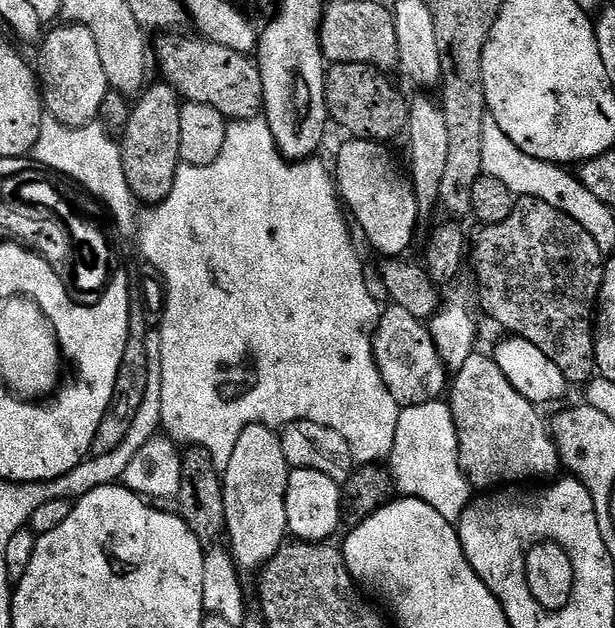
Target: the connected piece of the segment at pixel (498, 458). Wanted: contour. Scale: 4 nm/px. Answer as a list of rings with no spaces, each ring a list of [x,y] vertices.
[[[474,353],[470,361],[455,372],[446,399],[456,422],[461,471],[473,488],[484,487],[480,489],[524,485],[527,479],[551,480],[562,464],[549,424],[536,412],[539,411],[537,404],[526,401],[526,397],[506,381],[506,373],[498,369],[495,358],[491,354],[480,354]]]

